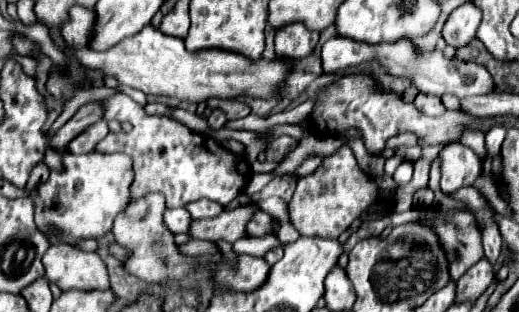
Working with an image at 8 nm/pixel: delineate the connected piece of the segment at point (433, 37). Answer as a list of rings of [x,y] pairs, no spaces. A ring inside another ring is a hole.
[[[438,19],[438,23],[434,26],[434,29],[428,33],[428,35],[420,38],[413,38],[414,44],[420,51],[431,51],[435,48],[437,42],[442,38],[441,29],[447,19]]]

